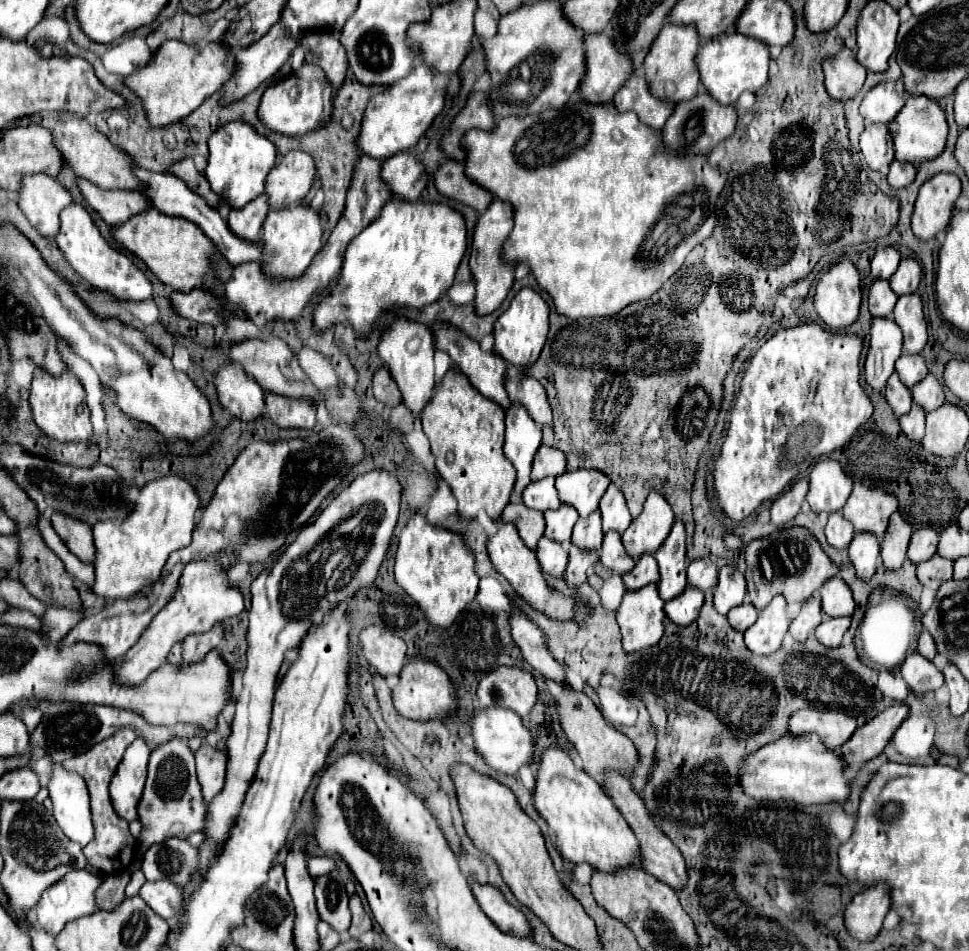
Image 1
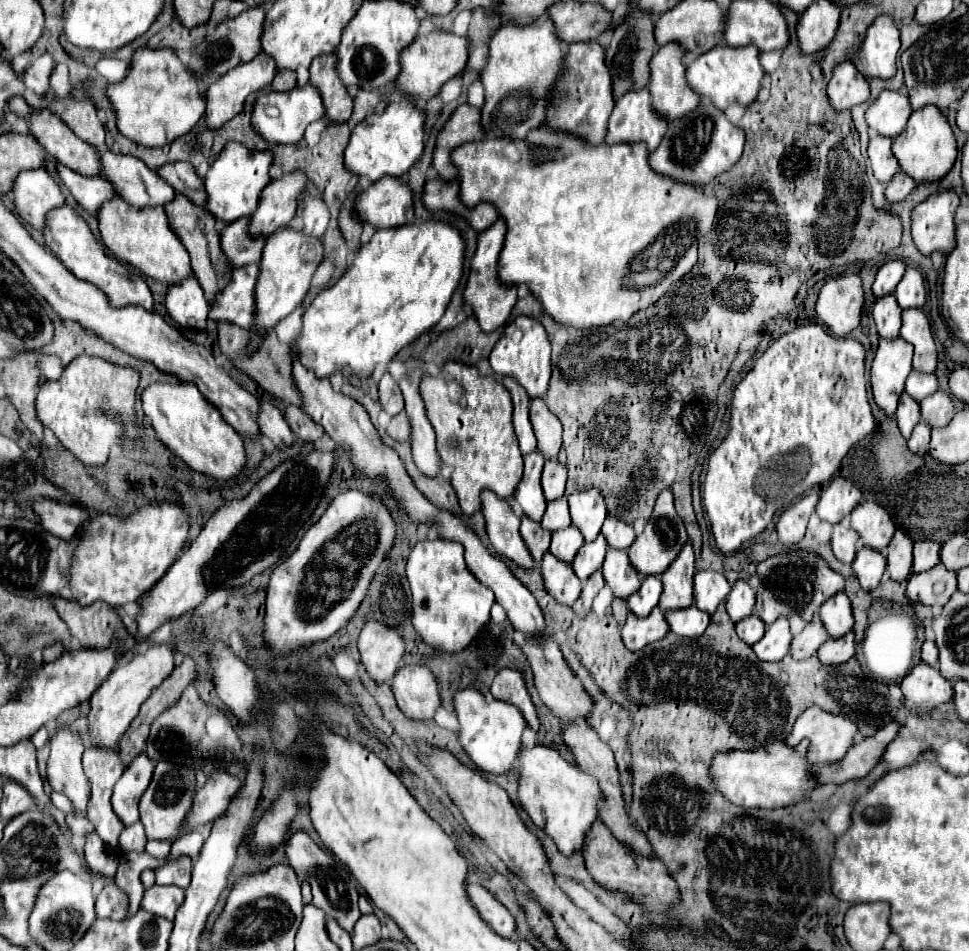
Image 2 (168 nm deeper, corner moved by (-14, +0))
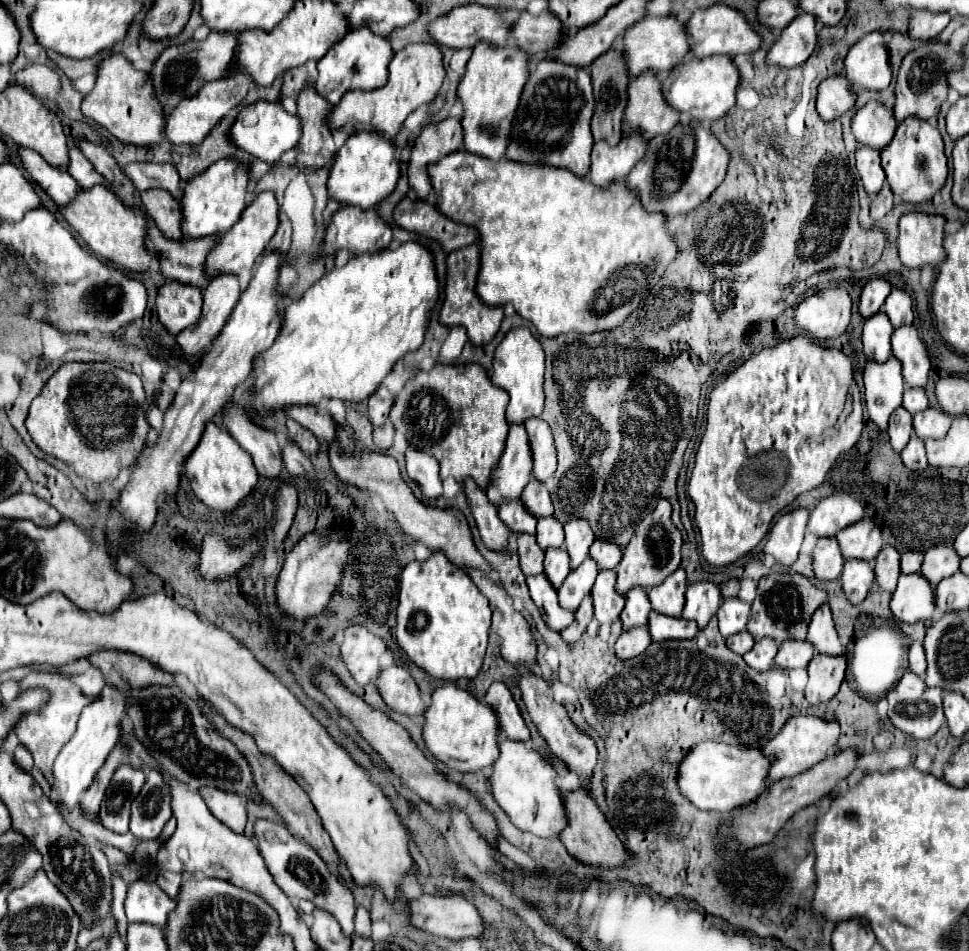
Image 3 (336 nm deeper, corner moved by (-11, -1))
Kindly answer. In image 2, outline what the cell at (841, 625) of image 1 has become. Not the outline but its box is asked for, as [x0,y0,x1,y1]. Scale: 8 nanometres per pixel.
[817,631,855,667]

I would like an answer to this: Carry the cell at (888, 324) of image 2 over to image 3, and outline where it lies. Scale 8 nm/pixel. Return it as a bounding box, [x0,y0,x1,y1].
[862,312,894,362]

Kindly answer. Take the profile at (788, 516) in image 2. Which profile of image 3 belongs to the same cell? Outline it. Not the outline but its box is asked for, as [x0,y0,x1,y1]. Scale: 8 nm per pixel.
[764,508,808,566]

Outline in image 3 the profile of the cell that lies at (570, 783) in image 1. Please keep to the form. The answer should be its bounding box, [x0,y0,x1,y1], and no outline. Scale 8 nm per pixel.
[490,738,568,840]

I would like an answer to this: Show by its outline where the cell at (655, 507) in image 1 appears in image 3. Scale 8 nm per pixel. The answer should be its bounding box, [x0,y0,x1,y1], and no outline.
[616,498,682,594]

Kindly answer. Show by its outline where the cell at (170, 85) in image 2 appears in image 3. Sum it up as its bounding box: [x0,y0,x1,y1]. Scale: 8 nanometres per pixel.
[82,54,166,146]

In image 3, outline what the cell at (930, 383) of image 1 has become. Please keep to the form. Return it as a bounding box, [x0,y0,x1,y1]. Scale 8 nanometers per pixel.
[914,408,952,438]

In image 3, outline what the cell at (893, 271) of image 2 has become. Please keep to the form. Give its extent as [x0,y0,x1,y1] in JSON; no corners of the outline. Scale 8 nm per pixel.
[860,278,892,318]

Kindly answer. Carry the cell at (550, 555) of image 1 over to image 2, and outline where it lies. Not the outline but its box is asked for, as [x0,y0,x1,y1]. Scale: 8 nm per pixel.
[541,553,581,607]

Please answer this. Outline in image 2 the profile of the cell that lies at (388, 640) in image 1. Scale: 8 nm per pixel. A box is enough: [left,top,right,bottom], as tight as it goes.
[357,621,405,683]

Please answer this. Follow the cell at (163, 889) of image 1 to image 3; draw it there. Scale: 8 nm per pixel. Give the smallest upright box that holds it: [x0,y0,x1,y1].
[124,880,176,928]

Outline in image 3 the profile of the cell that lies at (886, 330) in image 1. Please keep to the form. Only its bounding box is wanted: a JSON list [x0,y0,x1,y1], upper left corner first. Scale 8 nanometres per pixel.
[864,356,904,430]

